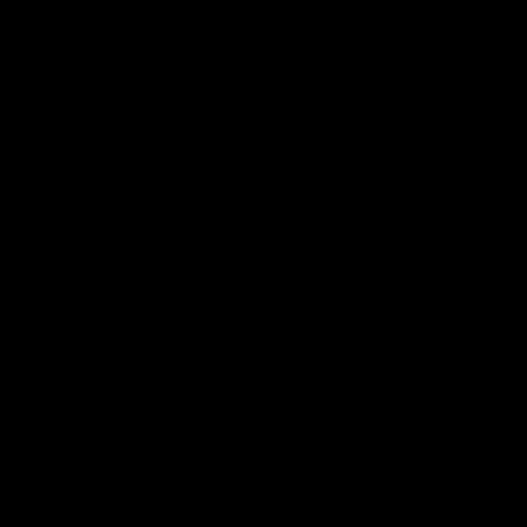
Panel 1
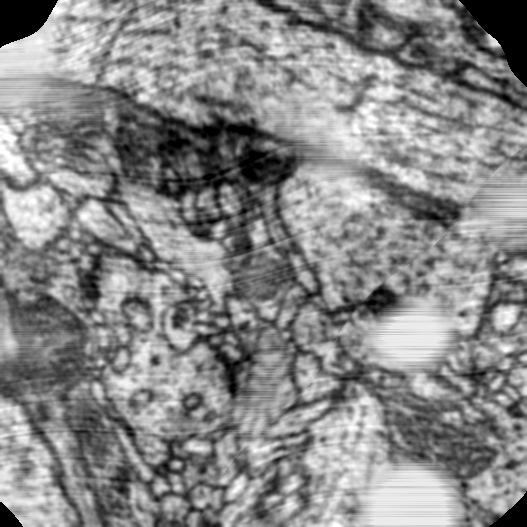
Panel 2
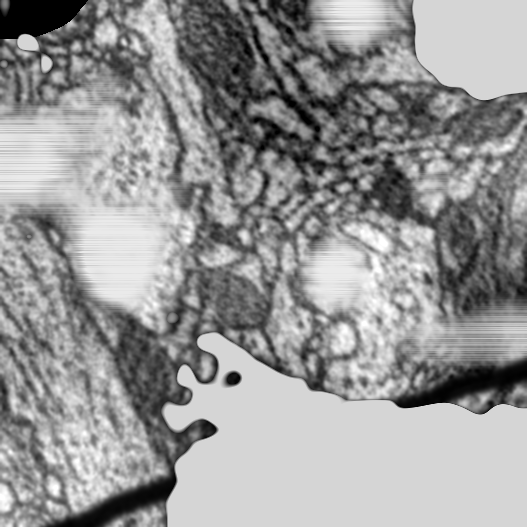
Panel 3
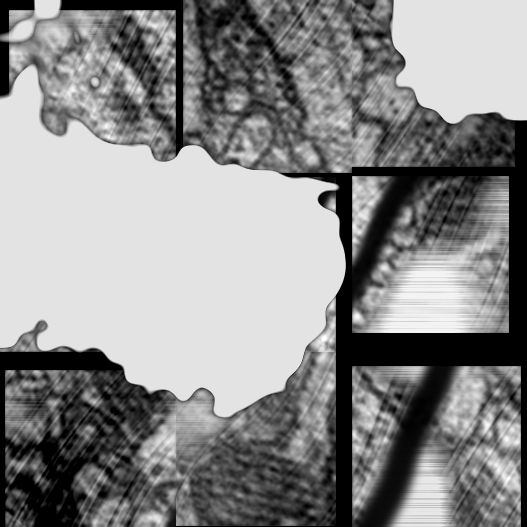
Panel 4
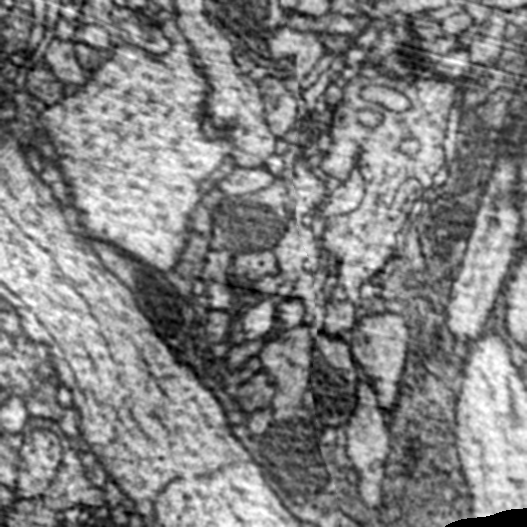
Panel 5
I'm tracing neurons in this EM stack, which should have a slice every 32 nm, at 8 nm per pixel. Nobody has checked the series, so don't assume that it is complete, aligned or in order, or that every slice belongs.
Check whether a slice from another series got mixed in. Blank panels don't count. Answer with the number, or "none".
none

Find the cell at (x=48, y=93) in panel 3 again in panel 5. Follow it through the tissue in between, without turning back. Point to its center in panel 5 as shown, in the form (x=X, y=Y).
(x=65, y=30)

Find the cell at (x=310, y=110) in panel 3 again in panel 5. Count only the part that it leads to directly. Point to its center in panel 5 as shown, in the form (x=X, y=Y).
(x=343, y=4)

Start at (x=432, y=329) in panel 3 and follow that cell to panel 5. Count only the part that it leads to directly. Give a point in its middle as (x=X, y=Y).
(x=367, y=243)

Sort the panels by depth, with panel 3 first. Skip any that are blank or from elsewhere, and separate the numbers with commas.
3, 5, 2, 4

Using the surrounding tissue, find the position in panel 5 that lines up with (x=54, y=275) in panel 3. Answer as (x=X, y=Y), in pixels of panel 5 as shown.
(x=39, y=206)

